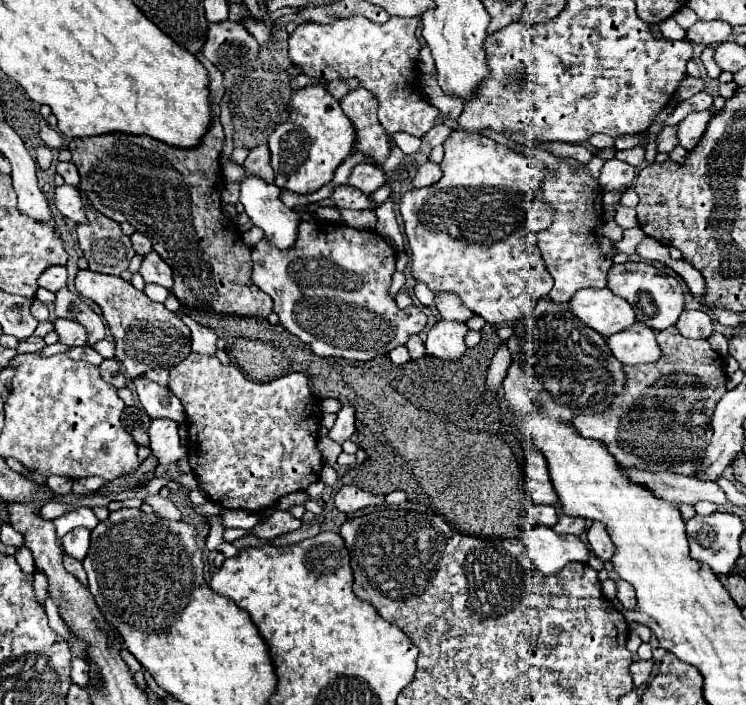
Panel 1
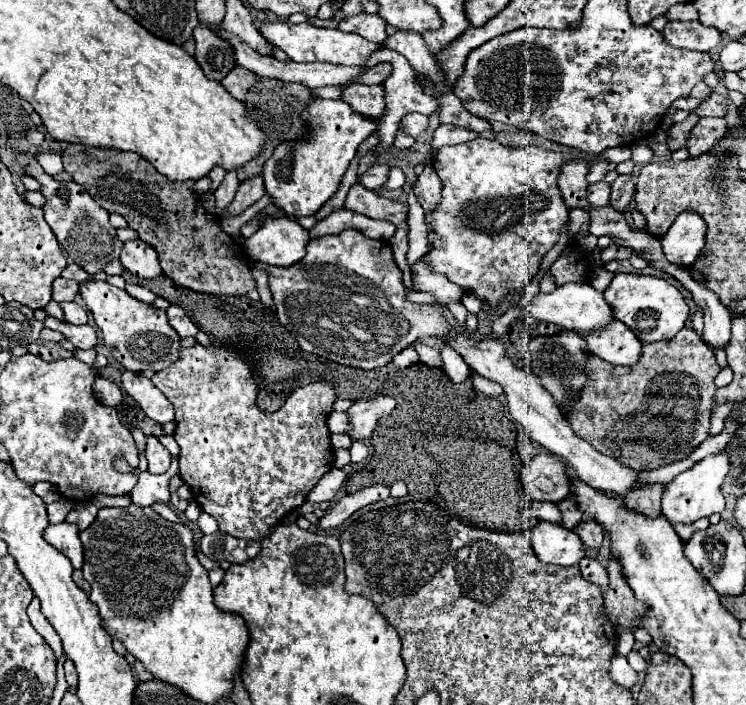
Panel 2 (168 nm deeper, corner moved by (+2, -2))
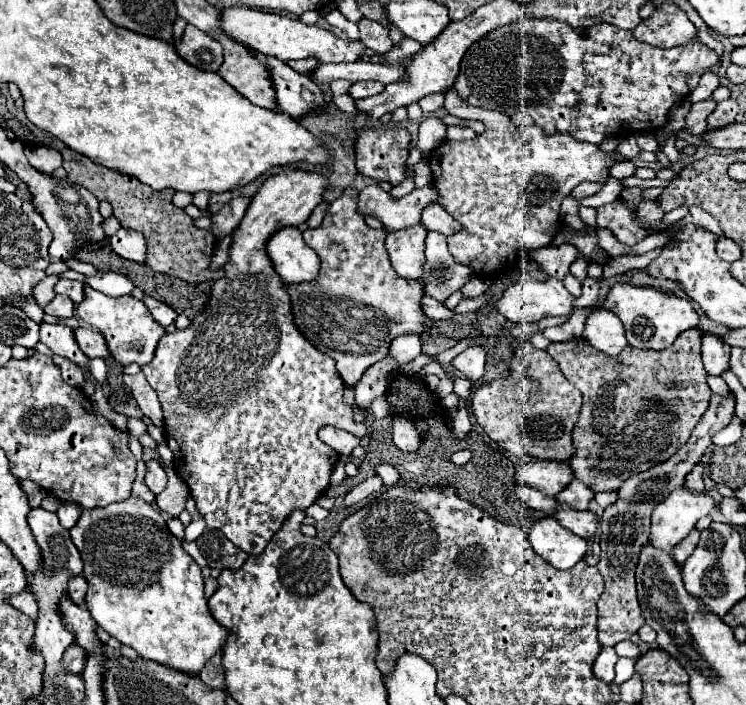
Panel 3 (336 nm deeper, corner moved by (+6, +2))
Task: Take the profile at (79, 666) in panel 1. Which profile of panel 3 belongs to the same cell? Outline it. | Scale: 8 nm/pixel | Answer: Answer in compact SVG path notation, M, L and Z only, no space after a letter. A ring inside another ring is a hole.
M72 643L72 647L68 647L68 651L64 653L64 663L70 667L72 673L82 673L82 669L86 665L86 655L84 653L86 651L76 643Z

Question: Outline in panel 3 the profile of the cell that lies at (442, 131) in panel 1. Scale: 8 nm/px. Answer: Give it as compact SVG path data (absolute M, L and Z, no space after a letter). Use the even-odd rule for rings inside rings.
M448 125L448 139L450 141L464 141L464 139L474 139L478 137L478 133L470 127L462 127L462 125Z

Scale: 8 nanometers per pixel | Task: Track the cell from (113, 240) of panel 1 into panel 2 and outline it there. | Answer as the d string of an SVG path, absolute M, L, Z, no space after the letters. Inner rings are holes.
M20 155L18 163L24 167L24 171L32 177L36 177L42 183L42 193L46 195L46 205L44 205L44 219L48 221L48 225L52 227L52 231L56 231L56 237L62 245L62 249L66 249L68 257L80 265L86 273L96 275L102 273L104 267L112 261L112 259L120 259L122 253L122 243L116 235L116 229L110 225L110 213L104 211L100 205L94 203L94 199L74 181L66 181L60 183L54 177L50 177L48 173L44 173L44 169L40 167L40 163L32 157Z

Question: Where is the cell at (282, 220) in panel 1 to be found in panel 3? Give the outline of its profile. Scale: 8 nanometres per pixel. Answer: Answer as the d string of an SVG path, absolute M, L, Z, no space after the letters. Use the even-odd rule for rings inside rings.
M284 227L272 235L266 251L284 283L310 283L320 273L320 257L304 243L296 227Z

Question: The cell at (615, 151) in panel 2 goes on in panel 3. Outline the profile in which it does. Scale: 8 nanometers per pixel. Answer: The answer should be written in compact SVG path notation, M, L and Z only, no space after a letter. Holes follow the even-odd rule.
M630 135L630 137L626 137L626 139L620 141L620 145L618 145L616 151L618 151L620 155L624 155L626 159L634 159L634 157L640 153L640 147L636 145L636 139Z

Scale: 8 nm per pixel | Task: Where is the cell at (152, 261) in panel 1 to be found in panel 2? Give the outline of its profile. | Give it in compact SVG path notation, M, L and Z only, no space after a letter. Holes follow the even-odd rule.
M140 239L124 243L124 251L120 255L120 261L136 277L156 279L162 275L162 267L158 263L156 251Z

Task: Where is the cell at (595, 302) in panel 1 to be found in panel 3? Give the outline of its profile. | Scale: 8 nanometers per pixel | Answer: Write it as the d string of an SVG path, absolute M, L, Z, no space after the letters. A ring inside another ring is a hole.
M524 279L508 287L498 299L496 309L508 321L514 323L536 323L548 315L566 315L572 311L572 295L564 283L550 279Z

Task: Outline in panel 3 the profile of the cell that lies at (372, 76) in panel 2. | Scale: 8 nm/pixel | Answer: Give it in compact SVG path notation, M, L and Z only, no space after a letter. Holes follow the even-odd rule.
M404 37L404 39L388 53L388 57L384 57L384 59L386 59L384 63L398 65L400 59L406 59L406 57L410 57L410 55L416 55L416 53L420 51L420 47L422 47L422 45L420 45L418 41L410 39L410 37Z

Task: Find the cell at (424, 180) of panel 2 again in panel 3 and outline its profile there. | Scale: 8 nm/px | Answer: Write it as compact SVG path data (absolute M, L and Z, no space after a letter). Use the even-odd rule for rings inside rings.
M436 203L422 211L422 225L428 231L438 231L444 235L454 235L454 233L462 231L460 223L454 221L454 217L442 205L436 205Z

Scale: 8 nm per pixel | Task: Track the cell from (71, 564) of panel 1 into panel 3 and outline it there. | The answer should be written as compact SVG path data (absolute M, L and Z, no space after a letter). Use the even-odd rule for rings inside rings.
M80 575L78 579L72 579L70 581L70 591L68 591L72 603L76 603L78 607L86 609L86 603L84 603L84 595L86 595L86 579Z

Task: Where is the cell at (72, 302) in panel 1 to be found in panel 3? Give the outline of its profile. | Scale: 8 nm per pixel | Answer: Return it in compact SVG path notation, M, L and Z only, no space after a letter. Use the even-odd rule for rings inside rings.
M56 295L46 307L44 307L46 315L56 315L56 317L72 317L74 315L74 303L70 301L70 297L64 295Z

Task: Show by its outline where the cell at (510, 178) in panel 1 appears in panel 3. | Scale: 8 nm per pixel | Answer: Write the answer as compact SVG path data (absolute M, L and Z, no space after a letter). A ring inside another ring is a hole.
M448 89L445 93L444 107L459 118L488 118L488 133L478 135L472 141L444 141L438 149L430 155L430 167L434 177L434 163L438 165L438 177L436 187L440 191L440 201L446 207L446 211L456 217L462 223L462 231L454 237L448 237L448 249L454 255L458 263L472 265L478 277L496 275L508 265L518 261L526 249L546 247L554 235L560 231L560 203L562 199L582 181L594 181L594 183L606 183L610 177L610 167L618 161L628 161L614 153L600 151L598 145L576 141L568 133L554 133L546 135L542 127L528 125L518 127L506 113L500 111L485 110L466 103L458 97L456 89Z

